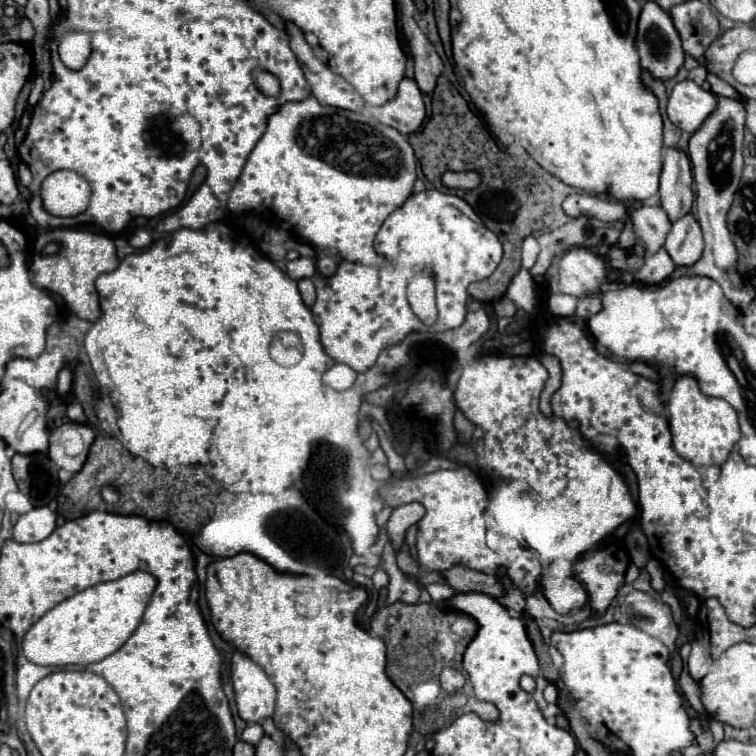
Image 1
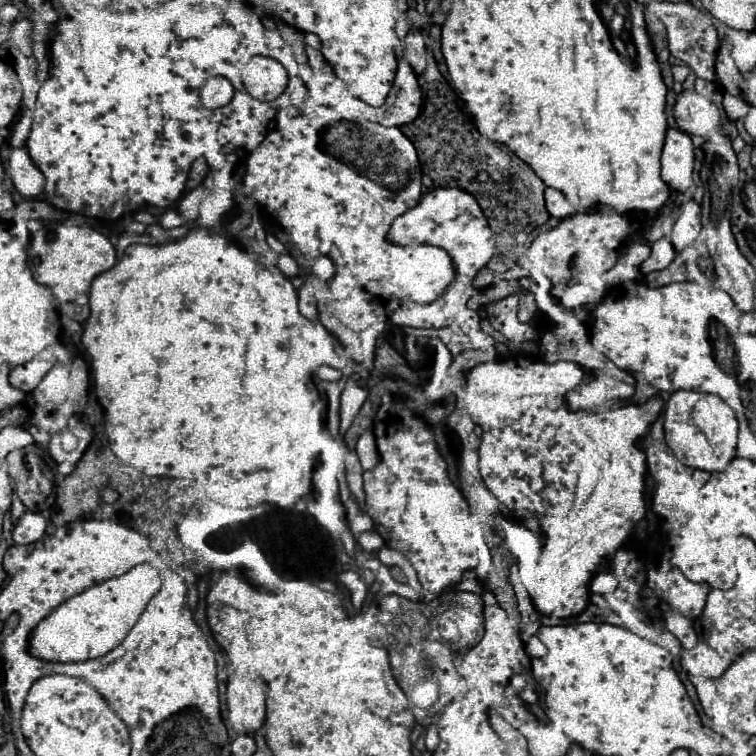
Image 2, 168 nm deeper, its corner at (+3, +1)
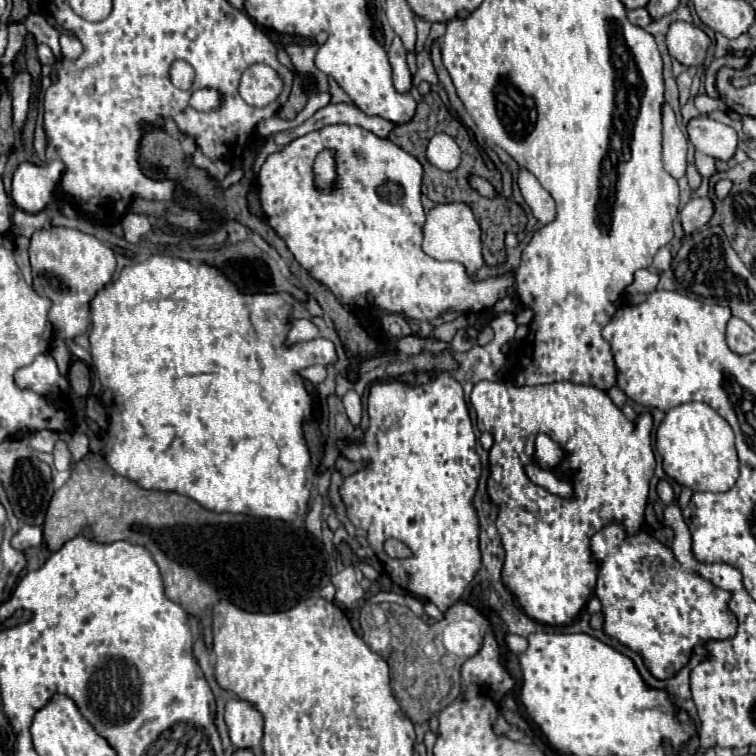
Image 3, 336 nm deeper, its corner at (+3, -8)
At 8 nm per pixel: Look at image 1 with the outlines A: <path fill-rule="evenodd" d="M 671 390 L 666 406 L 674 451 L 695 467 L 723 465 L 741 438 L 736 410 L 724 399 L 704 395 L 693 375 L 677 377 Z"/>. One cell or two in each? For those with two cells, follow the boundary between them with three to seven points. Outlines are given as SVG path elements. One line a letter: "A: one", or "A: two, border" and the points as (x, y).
A: one

